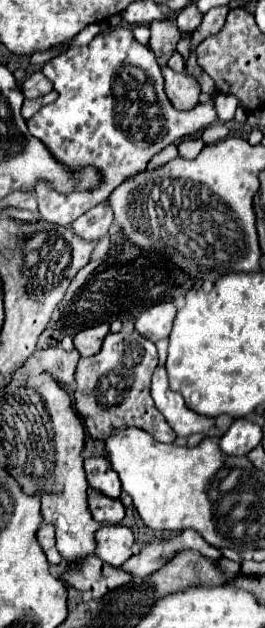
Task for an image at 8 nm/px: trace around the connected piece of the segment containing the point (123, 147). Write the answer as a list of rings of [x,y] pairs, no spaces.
[[[128,25],[100,33],[88,45],[72,45],[68,51],[44,63],[42,73],[52,81],[58,99],[28,119],[28,131],[68,167],[94,165],[102,171],[102,183],[92,191],[62,195],[42,181],[34,187],[42,219],[56,225],[70,225],[94,205],[104,203],[116,185],[146,169],[150,157],[166,145],[178,143],[182,137],[218,121],[214,95],[206,105],[198,103],[190,111],[180,111],[170,105],[154,53],[134,39]]]

